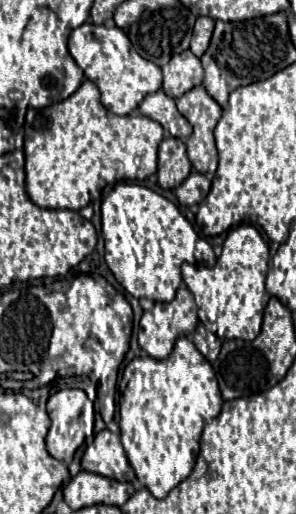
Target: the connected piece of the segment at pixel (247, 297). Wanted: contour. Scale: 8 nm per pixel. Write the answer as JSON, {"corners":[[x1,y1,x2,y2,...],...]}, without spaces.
{"corners":[[238,225,228,233,222,255,214,267,196,267,190,263,182,265,182,279,194,295,198,317,212,333,222,339,244,341,252,341,260,333,262,313,270,299,264,287,270,260,269,246,258,229,252,225]]}

